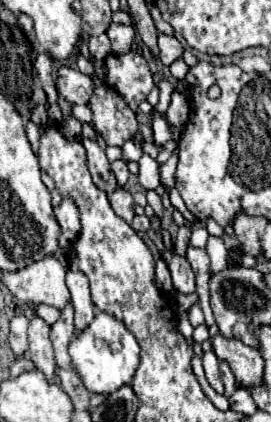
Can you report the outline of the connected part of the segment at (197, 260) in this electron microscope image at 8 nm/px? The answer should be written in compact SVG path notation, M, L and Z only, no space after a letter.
M188 245L186 259L190 261L190 265L192 265L194 273L196 273L196 293L199 298L199 305L204 314L205 324L210 327L215 324L209 295L210 259L208 259L204 249L196 249L192 245Z

